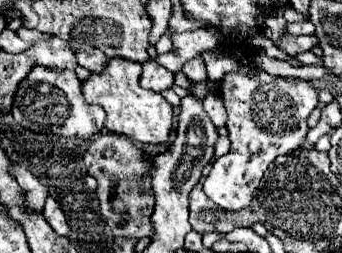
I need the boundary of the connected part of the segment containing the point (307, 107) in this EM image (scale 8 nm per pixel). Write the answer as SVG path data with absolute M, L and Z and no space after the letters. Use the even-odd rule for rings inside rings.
M227 73L223 77L223 85L219 91L223 95L225 109L229 113L227 131L229 131L231 149L227 155L215 159L211 173L203 181L203 191L219 207L223 207L227 211L239 211L251 203L253 193L259 187L265 169L279 155L287 155L287 153L301 149L301 145L307 137L307 131L309 131L307 117L317 107L317 89L311 83L305 83L299 79L279 79L269 73Z

